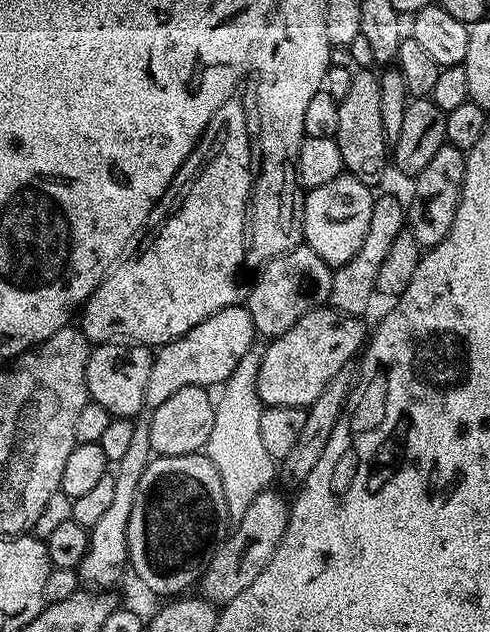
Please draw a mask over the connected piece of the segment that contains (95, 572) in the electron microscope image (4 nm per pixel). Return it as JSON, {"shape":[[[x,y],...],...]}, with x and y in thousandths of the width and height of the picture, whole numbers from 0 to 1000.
{"shape":[[[286,665],[273,671],[273,688],[265,693],[265,703],[257,707],[257,715],[249,718],[249,726],[235,731],[233,790],[227,793],[222,805],[200,820],[200,828],[188,831],[180,847],[180,870],[159,902],[165,921],[180,924],[182,919],[184,924],[206,926],[212,932],[241,924],[253,913],[253,900],[257,907],[263,899],[261,829],[265,828],[265,809],[273,802],[282,758],[290,758],[304,729],[314,722],[306,701],[306,676],[300,665]]]}

